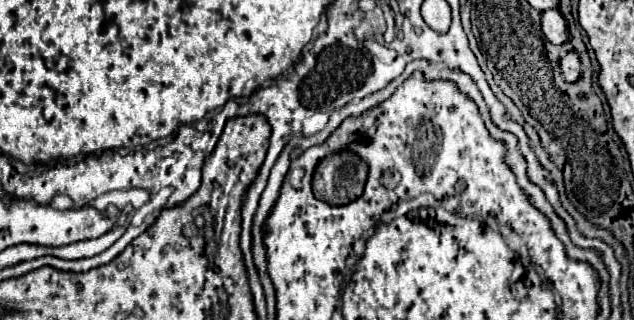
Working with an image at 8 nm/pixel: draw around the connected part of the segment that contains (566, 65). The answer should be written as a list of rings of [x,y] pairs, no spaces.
[[[573,50],[563,54],[563,58],[561,58],[561,74],[563,74],[565,82],[575,82],[579,78],[581,62],[579,62],[579,56]]]

